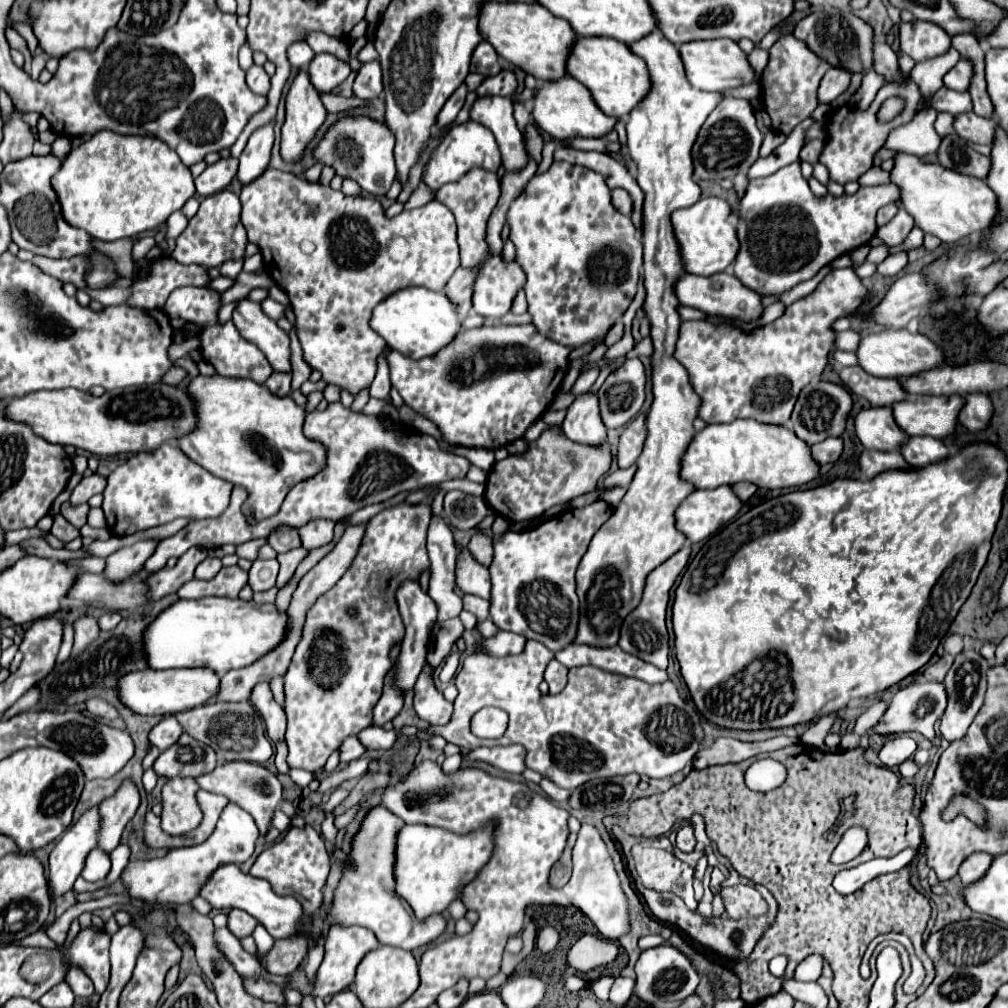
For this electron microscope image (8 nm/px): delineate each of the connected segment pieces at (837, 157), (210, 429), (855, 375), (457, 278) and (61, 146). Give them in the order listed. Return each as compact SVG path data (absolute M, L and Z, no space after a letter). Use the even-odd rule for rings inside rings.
M909 78L907 80L907 86L887 86L883 84L881 90L877 92L875 100L871 102L871 106L865 110L865 112L857 112L849 106L843 106L839 108L837 112L831 114L829 122L827 122L827 130L829 130L829 140L825 144L825 150L821 152L819 156L819 162L827 166L829 170L829 176L839 182L839 184L845 184L845 182L851 182L851 180L859 180L861 174L865 174L871 164L873 164L873 154L883 146L887 134L901 126L901 124L907 124L913 116L915 116L915 108L917 108L917 102L921 98L921 92L917 88L917 84ZM891 96L899 96L905 100L905 106L901 110L901 114L897 116L897 122L879 122L877 120L877 112L881 108L881 104L891 98Z
M219 374L195 376L187 384L187 394L191 394L191 398L195 400L197 424L191 434L177 438L177 446L183 450L183 454L187 454L193 462L203 466L213 476L247 490L249 498L243 504L243 514L249 524L277 514L291 486L295 486L295 482L301 482L303 478L309 478L311 474L315 474L315 470L319 470L319 466L323 466L323 446L303 436L305 408L297 406L289 396L279 398L271 394L263 384L255 384L247 378L225 378Z
M859 366L841 368L839 378L849 392L869 400L871 406L891 406L893 402L907 398L907 394L903 394L903 388L895 380L875 378Z
M459 268L445 286L445 294L457 306L459 318L467 318L471 310L471 282L475 282L475 270Z
M61 136L61 138L57 138L57 140L53 142L53 154L55 154L55 156L59 156L61 160L63 160L69 152L71 152L71 142L69 142L67 138L63 138L63 136Z

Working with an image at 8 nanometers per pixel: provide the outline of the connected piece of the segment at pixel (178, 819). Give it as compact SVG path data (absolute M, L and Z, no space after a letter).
M171 778L165 782L161 790L163 832L187 834L201 824L203 812L195 798L197 792L199 792L199 786L195 778Z

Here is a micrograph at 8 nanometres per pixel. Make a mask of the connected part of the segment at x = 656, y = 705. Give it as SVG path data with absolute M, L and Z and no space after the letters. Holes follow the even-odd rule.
M529 640L525 650L517 656L495 658L487 654L467 654L461 670L455 674L459 696L455 698L453 720L447 726L429 728L429 732L441 734L447 742L453 742L465 750L475 750L479 746L505 746L515 742L523 744L527 748L527 768L533 768L543 776L551 776L551 780L557 786L567 790L575 790L575 786L581 786L591 778L605 778L631 772L645 774L649 778L665 778L683 770L687 762L691 762L695 754L701 750L701 742L705 738L701 720L687 718L685 700L679 696L671 680L665 684L647 684L637 678L609 674L595 666L577 666L569 670L569 682L561 694L541 694L539 684L544 680L544 671L553 657L552 651L535 640ZM485 706L495 706L509 714L509 728L497 740L477 738L469 730L473 714Z

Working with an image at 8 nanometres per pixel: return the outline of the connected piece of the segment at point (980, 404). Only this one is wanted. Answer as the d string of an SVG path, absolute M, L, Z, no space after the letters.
M967 394L965 396L965 406L959 412L959 422L971 430L983 430L989 424L991 418L991 402L985 394Z

